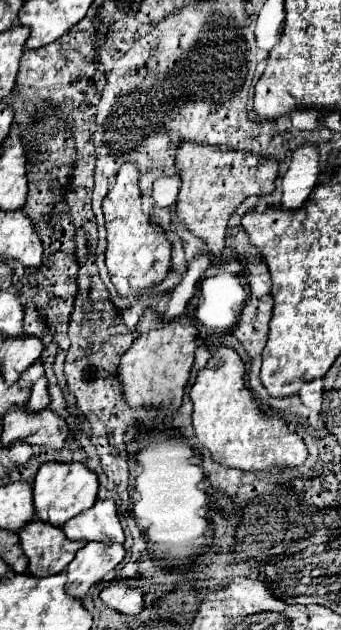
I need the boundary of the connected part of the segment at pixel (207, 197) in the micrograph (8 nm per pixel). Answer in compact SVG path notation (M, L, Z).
M192 142L180 144L176 168L182 176L176 214L192 234L200 236L208 244L212 256L222 254L224 230L236 206L252 194L270 194L274 190L274 180L278 178L278 160L252 156L250 152L240 152L236 148L208 148L206 144Z

